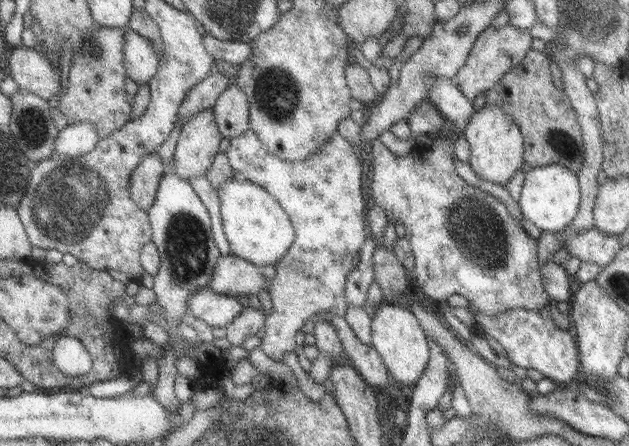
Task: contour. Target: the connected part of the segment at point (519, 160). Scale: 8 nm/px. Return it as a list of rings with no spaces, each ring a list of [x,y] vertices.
[[[484,105],[470,116],[460,136],[469,146],[468,165],[482,181],[502,185],[519,170],[523,163],[523,139],[518,125],[498,105]]]

